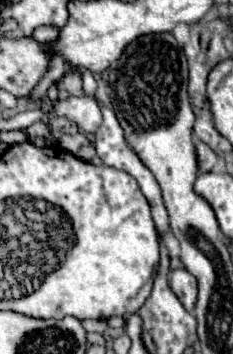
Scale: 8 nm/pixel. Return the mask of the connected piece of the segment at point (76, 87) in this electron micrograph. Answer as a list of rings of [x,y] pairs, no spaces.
[[[66,66],[66,78],[62,82],[58,82],[58,88],[64,88],[68,90],[72,96],[82,96],[82,82],[80,82],[80,76],[72,74],[70,66]]]

